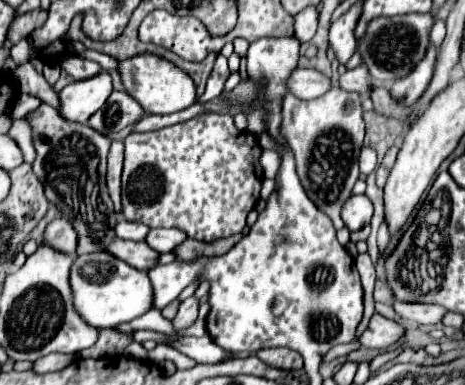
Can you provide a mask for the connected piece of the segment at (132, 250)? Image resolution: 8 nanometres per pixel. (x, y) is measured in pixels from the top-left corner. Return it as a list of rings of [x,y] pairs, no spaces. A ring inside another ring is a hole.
[[[114,239],[104,251],[114,255],[116,259],[122,259],[124,263],[128,263],[136,269],[150,269],[150,267],[154,267],[154,263],[158,259],[158,253],[150,251],[150,247],[144,241]]]

